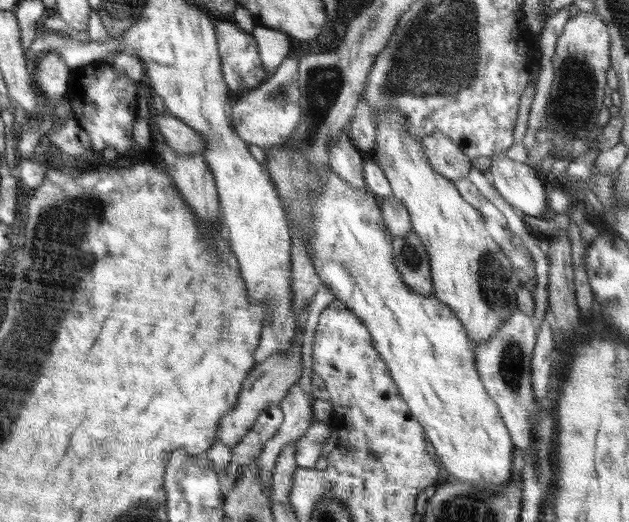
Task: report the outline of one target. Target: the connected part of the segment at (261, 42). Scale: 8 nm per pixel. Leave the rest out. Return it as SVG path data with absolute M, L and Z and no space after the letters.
M257 24L254 28L253 38L258 43L259 54L263 70L269 78L276 72L280 63L289 56L293 41L282 32Z

